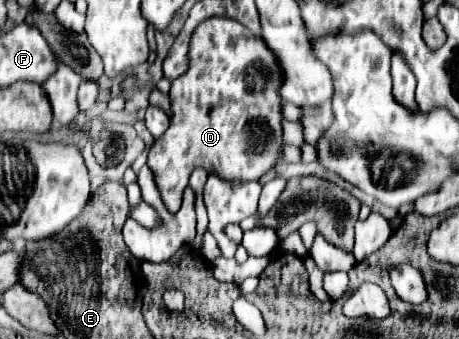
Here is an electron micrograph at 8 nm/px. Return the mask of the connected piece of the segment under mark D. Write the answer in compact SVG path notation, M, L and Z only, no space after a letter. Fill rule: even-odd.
M211 17L207 21L203 21L197 31L193 33L191 39L191 49L189 49L189 71L183 73L181 77L177 77L171 85L171 109L173 109L173 119L169 129L163 133L163 137L159 137L149 153L147 153L147 167L151 167L153 177L155 177L155 185L159 185L159 193L163 197L163 203L167 205L169 213L177 213L177 209L181 207L181 197L183 191L187 187L189 175L195 167L201 167L205 171L217 173L221 179L227 179L231 183L247 183L247 181L257 181L263 173L267 173L279 159L281 159L281 147L283 147L283 139L281 139L281 113L279 113L279 87L283 83L279 65L275 61L275 55L265 47L265 43L261 41L261 37L255 37L247 27L243 27L239 21L233 19L225 19L225 17Z

